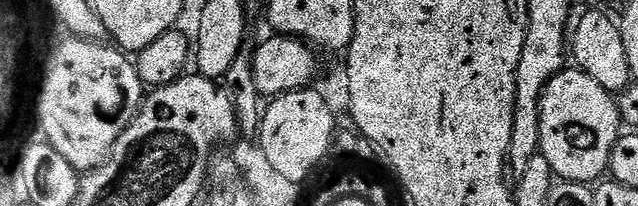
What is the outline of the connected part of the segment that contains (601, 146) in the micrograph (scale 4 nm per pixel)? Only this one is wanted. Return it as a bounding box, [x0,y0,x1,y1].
[540,68,622,184]

